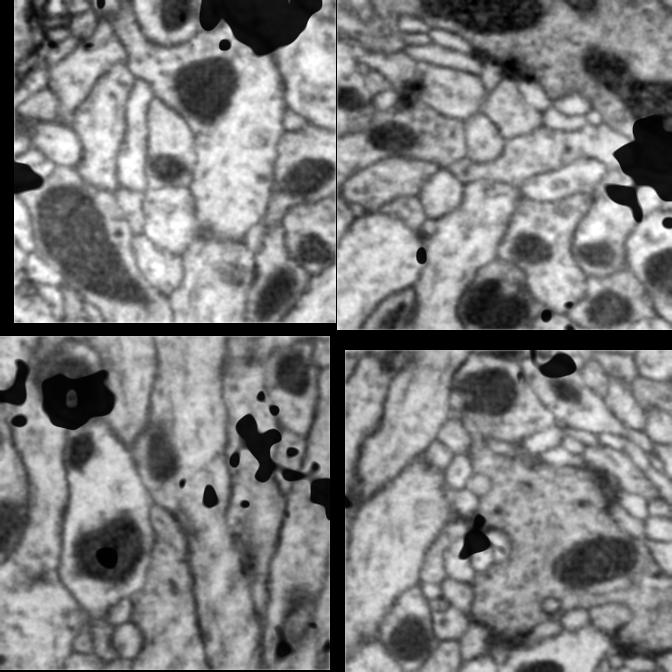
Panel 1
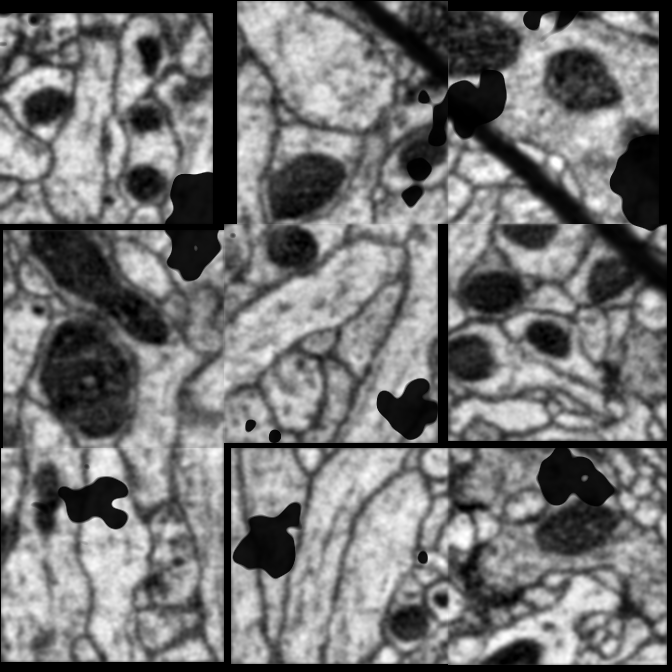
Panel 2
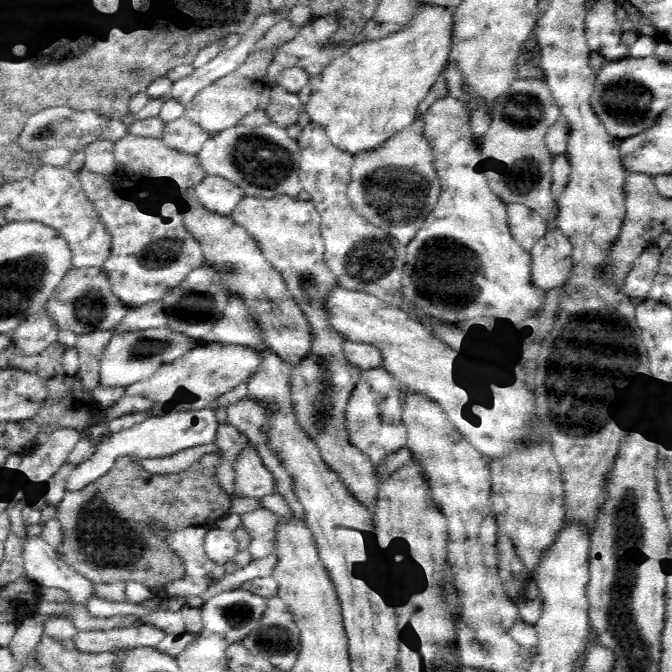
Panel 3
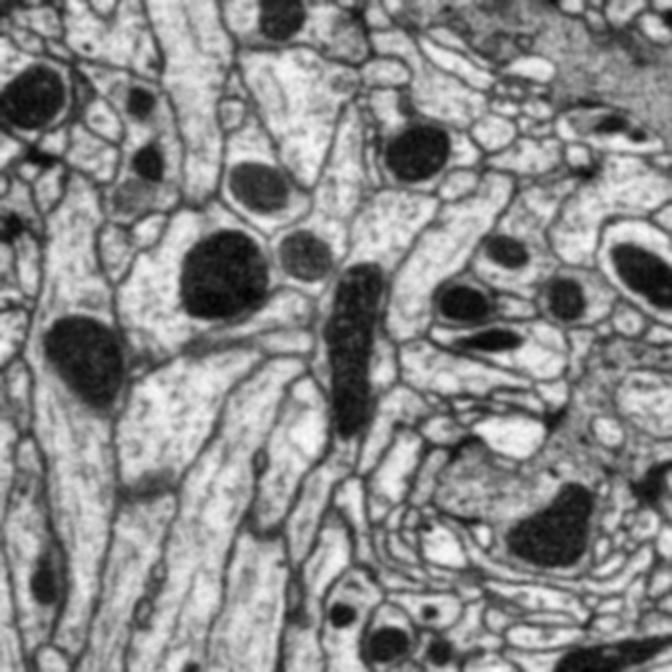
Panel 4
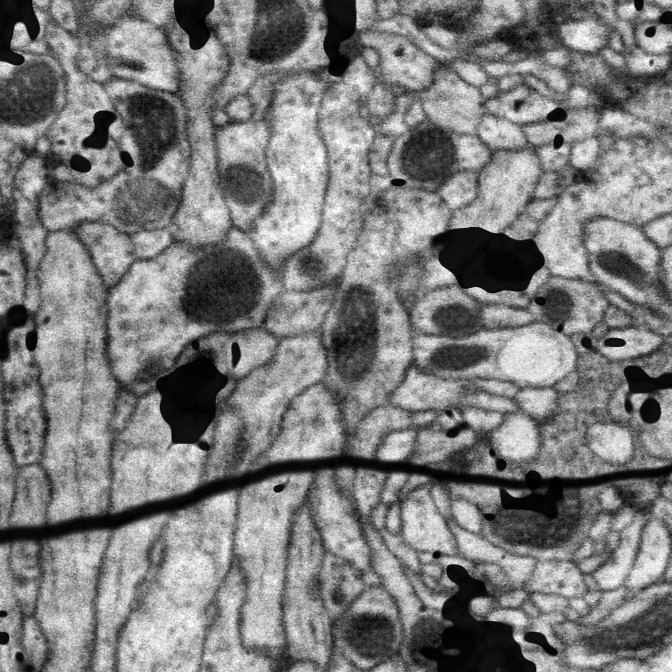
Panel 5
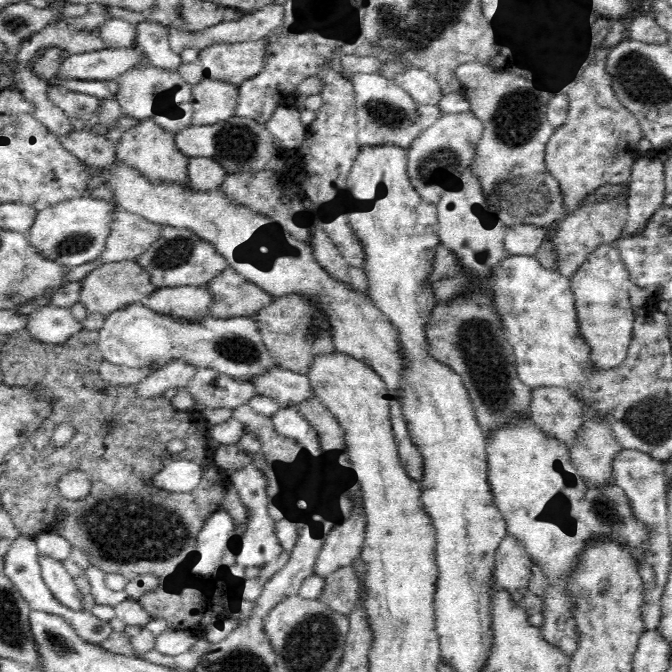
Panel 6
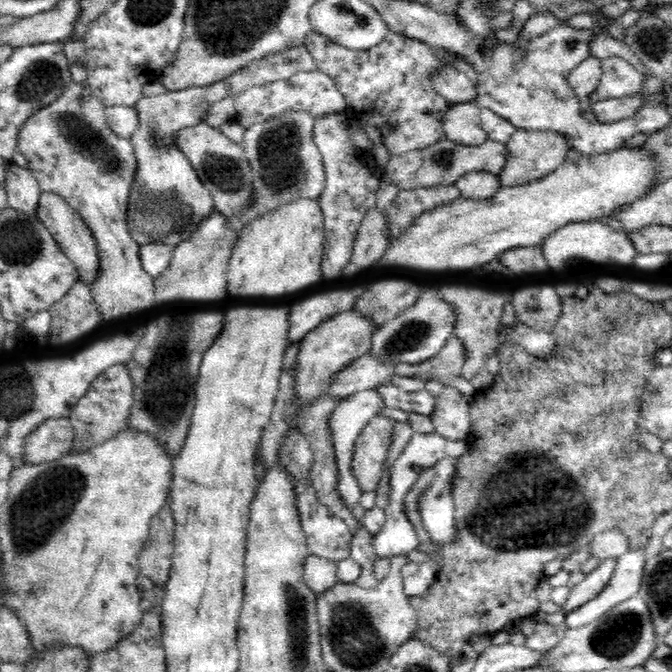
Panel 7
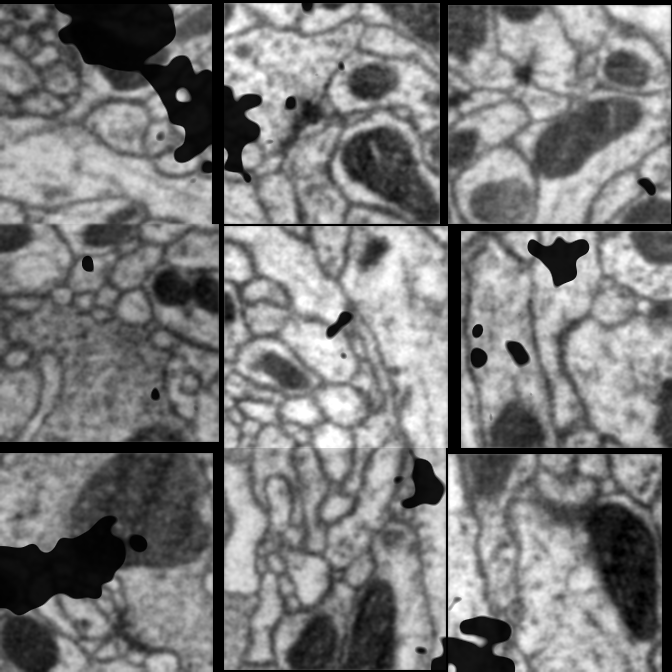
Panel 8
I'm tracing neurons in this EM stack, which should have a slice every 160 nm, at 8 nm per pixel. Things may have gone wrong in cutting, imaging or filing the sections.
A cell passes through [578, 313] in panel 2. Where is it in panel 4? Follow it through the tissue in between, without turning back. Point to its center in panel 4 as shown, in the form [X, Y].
[581, 340]

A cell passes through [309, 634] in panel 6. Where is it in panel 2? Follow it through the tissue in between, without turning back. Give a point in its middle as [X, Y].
[408, 623]

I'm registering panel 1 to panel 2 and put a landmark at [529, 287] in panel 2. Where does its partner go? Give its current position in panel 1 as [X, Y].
[522, 305]

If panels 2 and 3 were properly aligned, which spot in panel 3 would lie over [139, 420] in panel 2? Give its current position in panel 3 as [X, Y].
[540, 421]

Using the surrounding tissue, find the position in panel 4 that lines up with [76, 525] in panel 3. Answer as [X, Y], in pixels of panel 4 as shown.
[595, 525]

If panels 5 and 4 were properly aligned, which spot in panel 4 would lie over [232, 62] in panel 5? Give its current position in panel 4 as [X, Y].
[231, 55]

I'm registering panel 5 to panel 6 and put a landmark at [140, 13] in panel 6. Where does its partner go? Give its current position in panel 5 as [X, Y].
[531, 17]

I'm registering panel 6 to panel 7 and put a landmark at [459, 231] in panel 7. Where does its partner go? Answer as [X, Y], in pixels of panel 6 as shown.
[215, 205]

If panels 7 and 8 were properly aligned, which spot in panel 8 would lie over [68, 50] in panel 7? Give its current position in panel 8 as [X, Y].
[602, 45]

